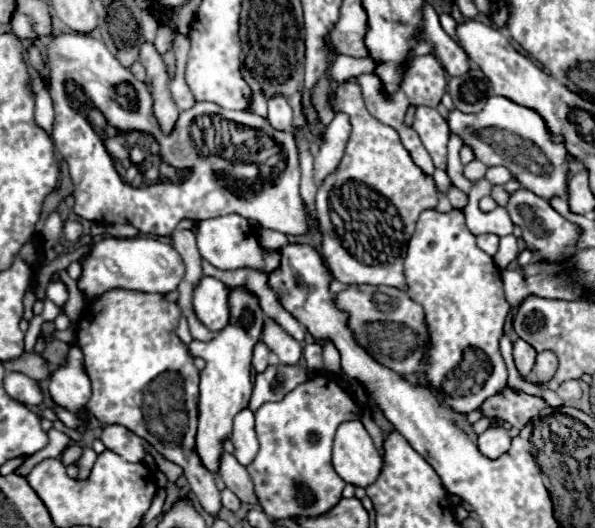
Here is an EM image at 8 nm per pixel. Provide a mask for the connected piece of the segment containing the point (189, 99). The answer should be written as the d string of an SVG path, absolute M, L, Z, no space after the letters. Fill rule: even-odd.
M180 59L180 65L178 65L178 69L176 69L176 75L174 75L174 79L172 79L172 87L170 87L170 89L172 89L172 97L174 97L174 101L176 101L176 105L178 105L180 111L190 109L190 107L196 103L192 91L190 91L188 85L186 85L186 79L184 79L182 59Z

